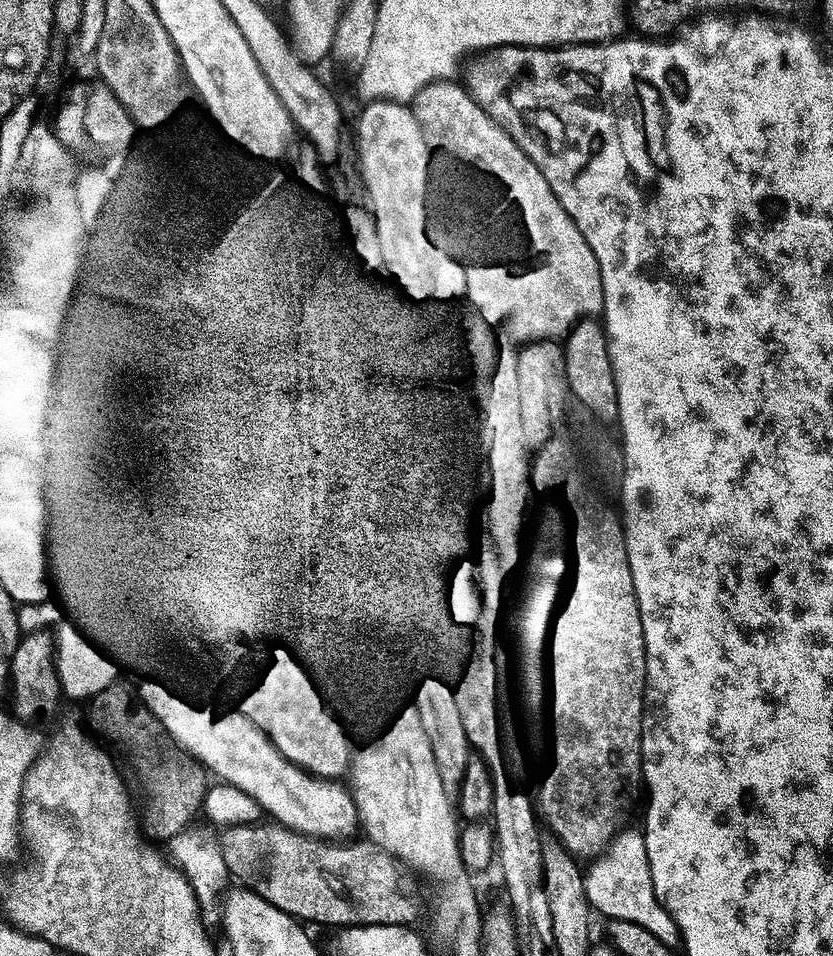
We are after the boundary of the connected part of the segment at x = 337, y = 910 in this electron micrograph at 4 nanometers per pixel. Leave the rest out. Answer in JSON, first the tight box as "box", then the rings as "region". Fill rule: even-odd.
{"box":[218,822,420,928],"region":[[[275,822],[229,827],[223,834],[218,843],[229,875],[234,880],[240,880],[245,889],[265,897],[272,906],[300,922],[341,928],[403,928],[415,925],[420,914],[417,904],[404,890],[403,869],[399,861],[388,852],[376,848],[371,841],[333,844],[331,841],[298,834]]]}

